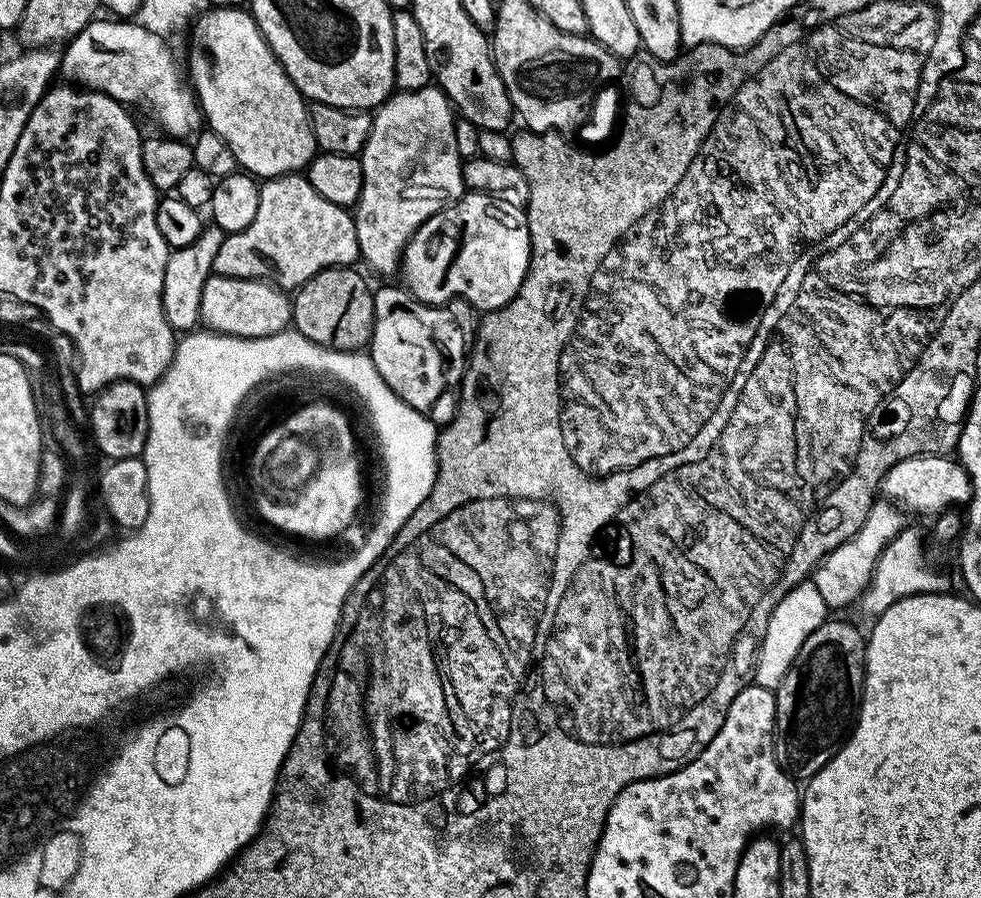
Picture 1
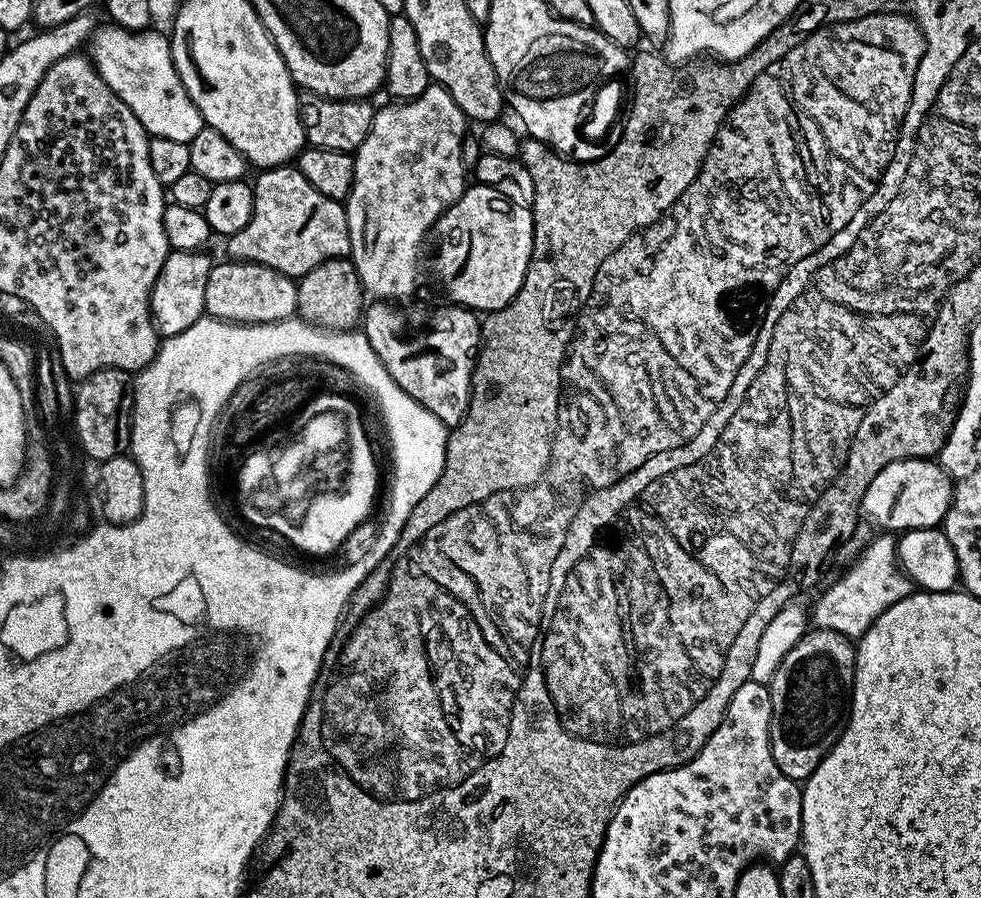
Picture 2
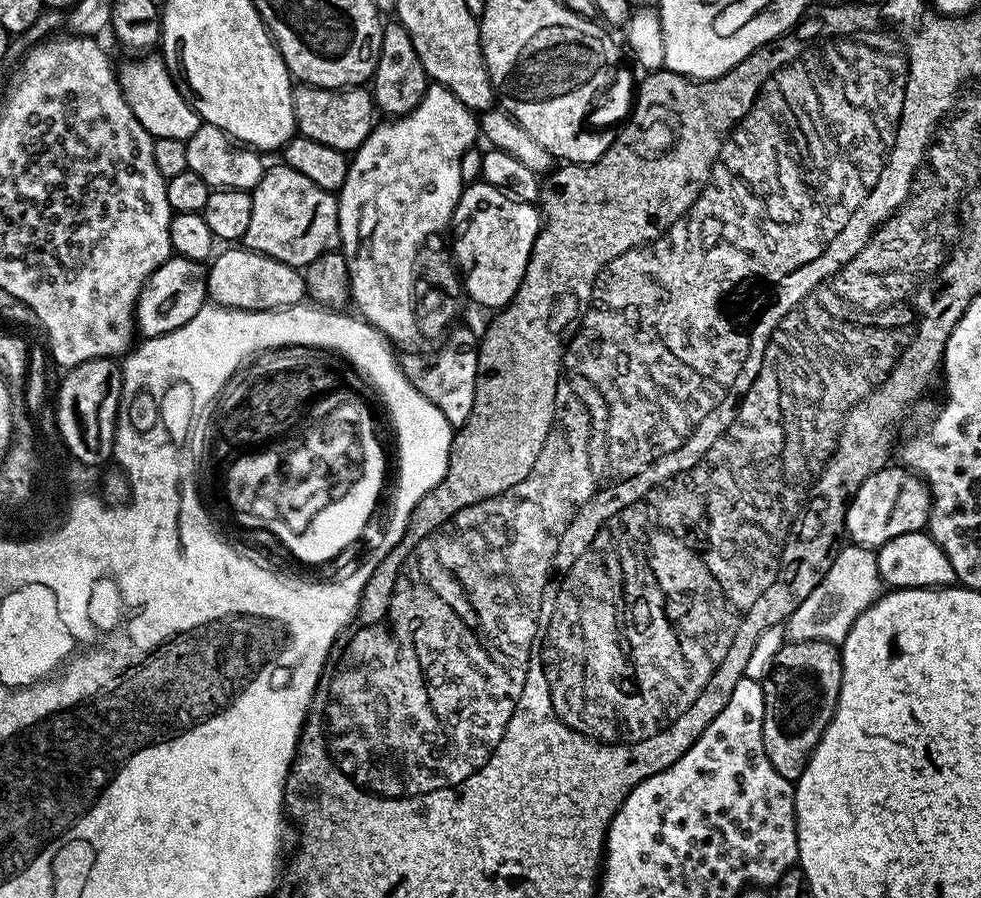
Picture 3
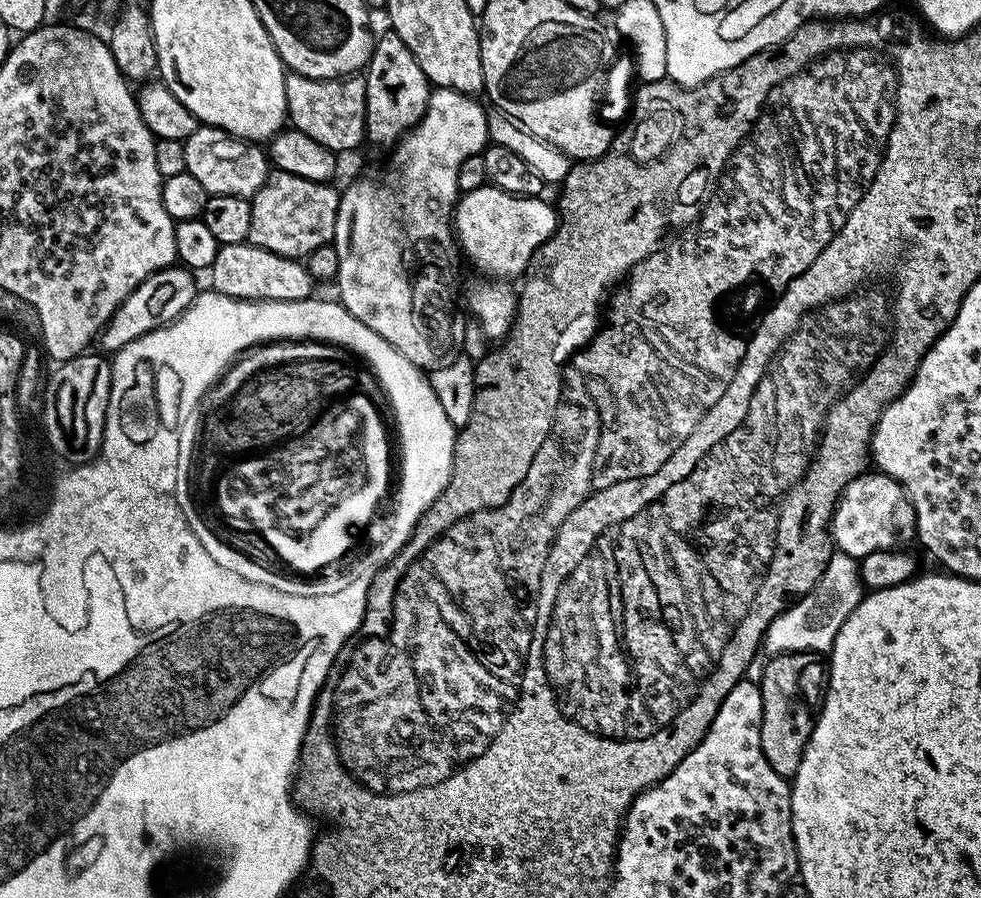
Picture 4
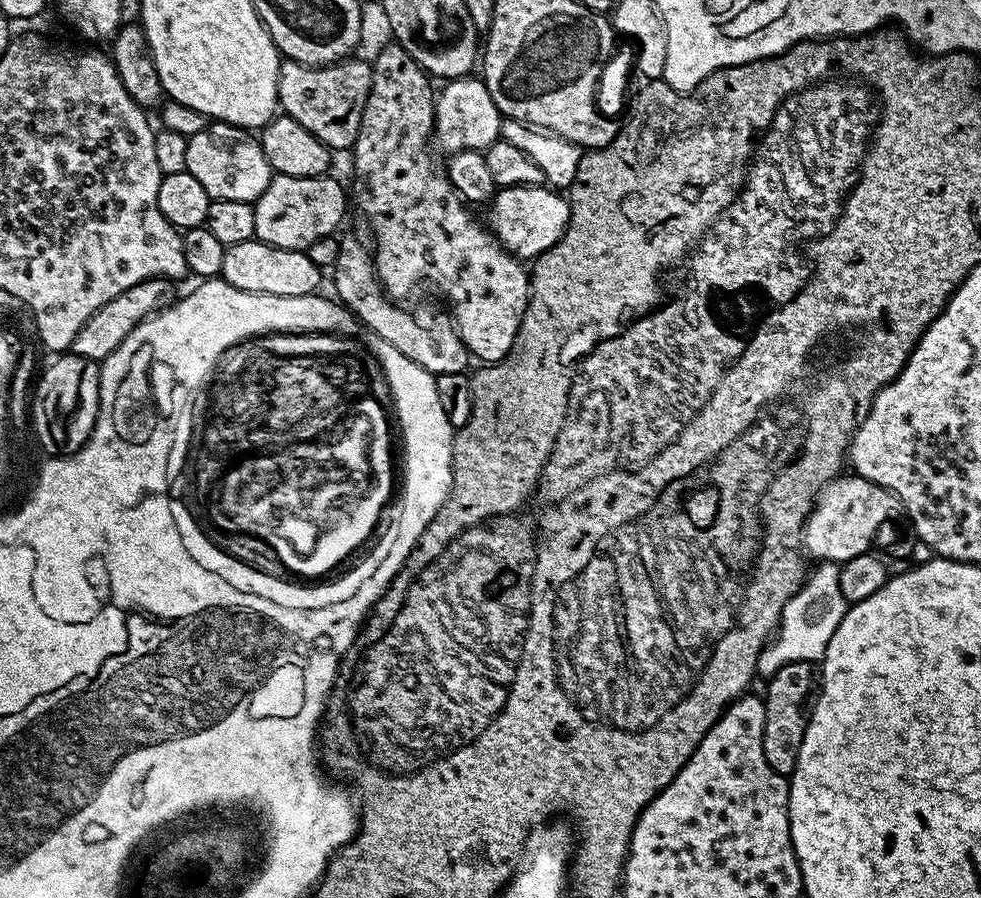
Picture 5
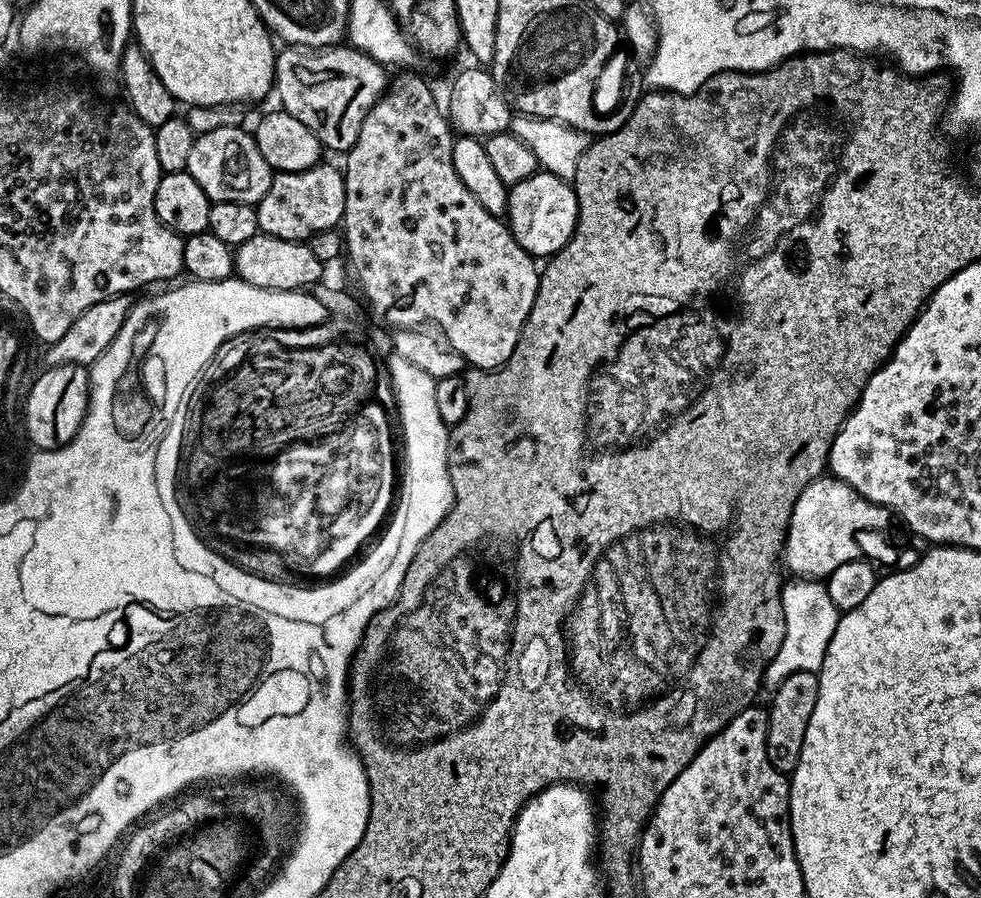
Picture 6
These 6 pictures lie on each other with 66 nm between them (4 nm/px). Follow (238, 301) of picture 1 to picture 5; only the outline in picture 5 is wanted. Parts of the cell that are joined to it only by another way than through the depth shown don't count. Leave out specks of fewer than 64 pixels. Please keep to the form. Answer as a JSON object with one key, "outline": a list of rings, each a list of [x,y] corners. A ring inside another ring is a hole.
{"outline":[[[255,238],[227,245],[220,276],[240,292],[275,296],[311,296],[320,284],[321,265],[310,262],[307,251],[282,250]]]}

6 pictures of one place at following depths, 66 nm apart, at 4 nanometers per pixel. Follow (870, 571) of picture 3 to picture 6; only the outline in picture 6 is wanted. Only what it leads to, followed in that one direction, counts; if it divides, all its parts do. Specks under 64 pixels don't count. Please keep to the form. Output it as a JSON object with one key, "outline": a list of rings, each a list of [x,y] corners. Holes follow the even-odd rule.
{"outline":[[[810,578],[788,583],[781,589],[783,598],[784,634],[782,646],[764,672],[763,685],[775,690],[792,673],[818,672],[825,658],[830,638],[837,629],[840,617],[839,608],[834,606],[827,585],[820,580]]]}

